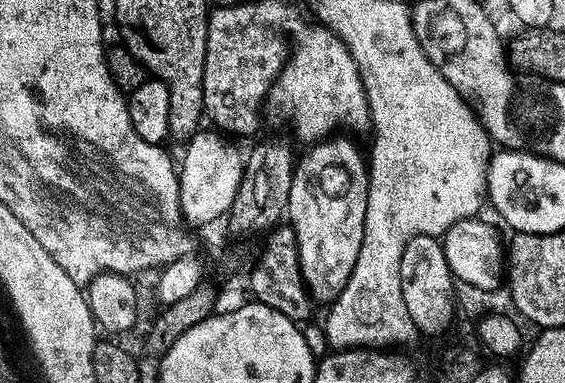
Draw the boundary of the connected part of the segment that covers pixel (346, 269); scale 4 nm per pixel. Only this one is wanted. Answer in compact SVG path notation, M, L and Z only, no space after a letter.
M327 138L316 143L307 152L307 157L296 163L285 213L289 227L295 231L295 243L299 246L299 269L307 284L312 301L330 305L341 294L347 280L353 274L363 245L363 226L367 209L367 177L369 175L365 156L355 149L351 140Z

